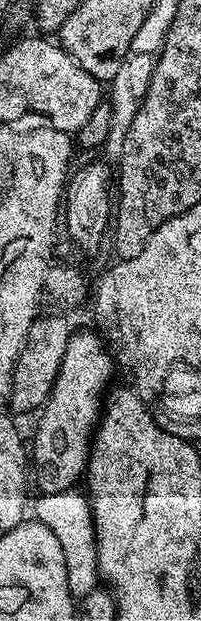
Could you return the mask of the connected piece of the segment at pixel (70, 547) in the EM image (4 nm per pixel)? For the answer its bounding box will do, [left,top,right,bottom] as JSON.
[34,489,100,597]

